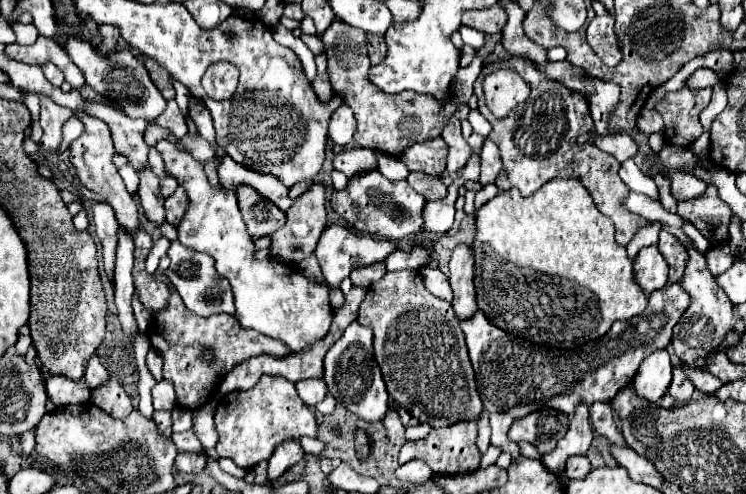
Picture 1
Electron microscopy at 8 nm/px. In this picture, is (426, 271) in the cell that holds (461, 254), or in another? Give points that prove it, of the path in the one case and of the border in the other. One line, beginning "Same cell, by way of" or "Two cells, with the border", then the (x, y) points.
Two cells, with the border (448, 278), (453, 293), (453, 299), (451, 303)

